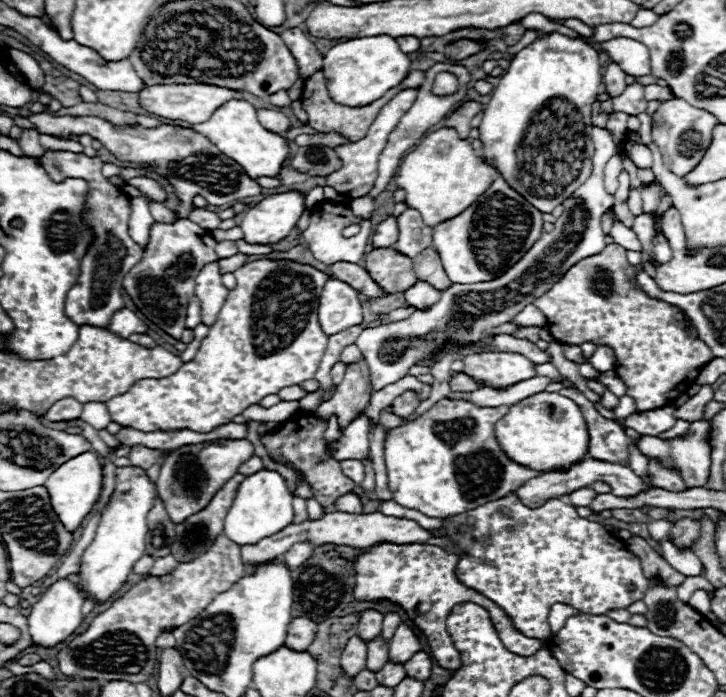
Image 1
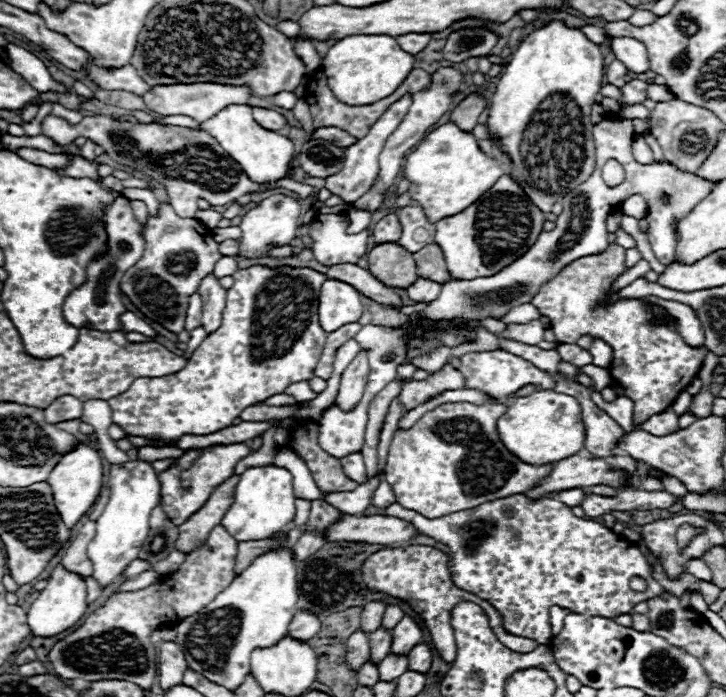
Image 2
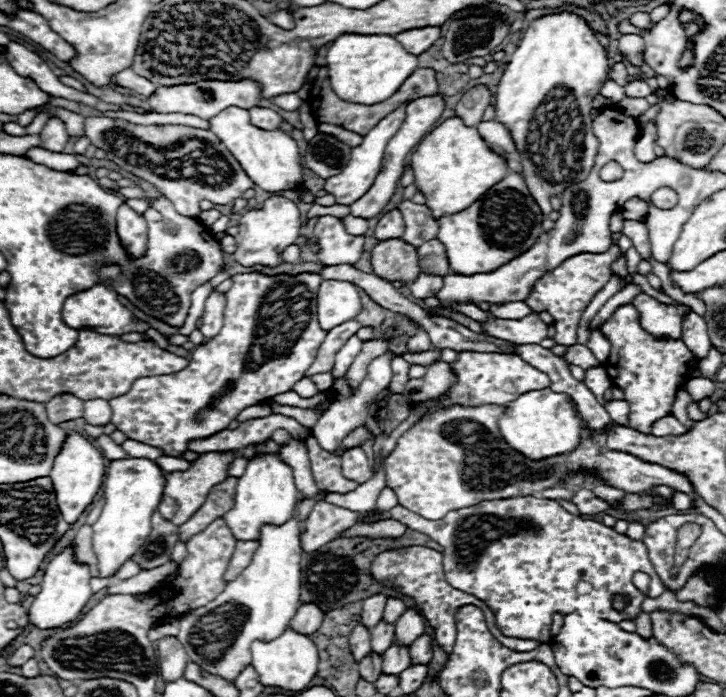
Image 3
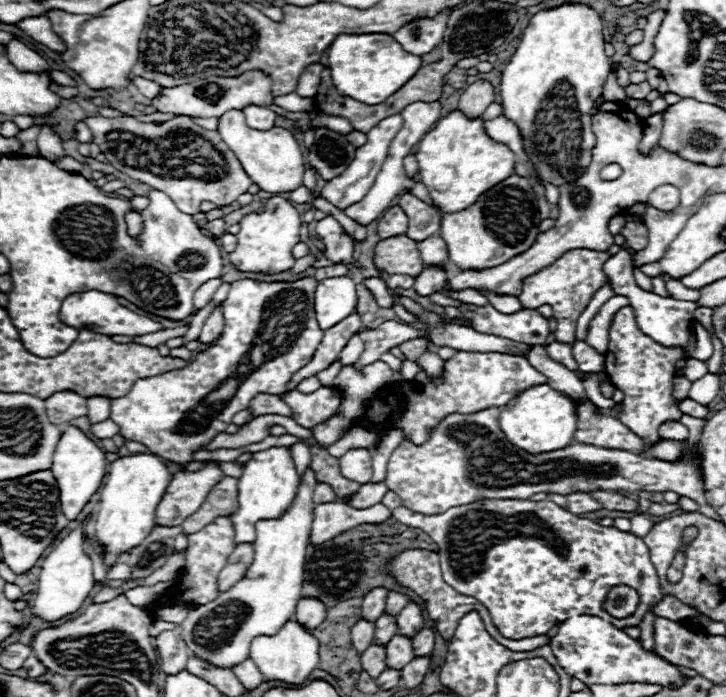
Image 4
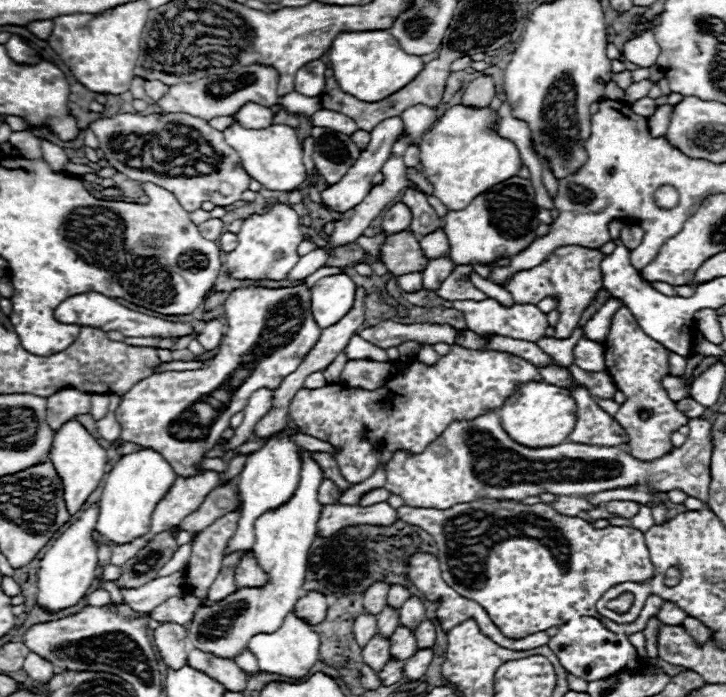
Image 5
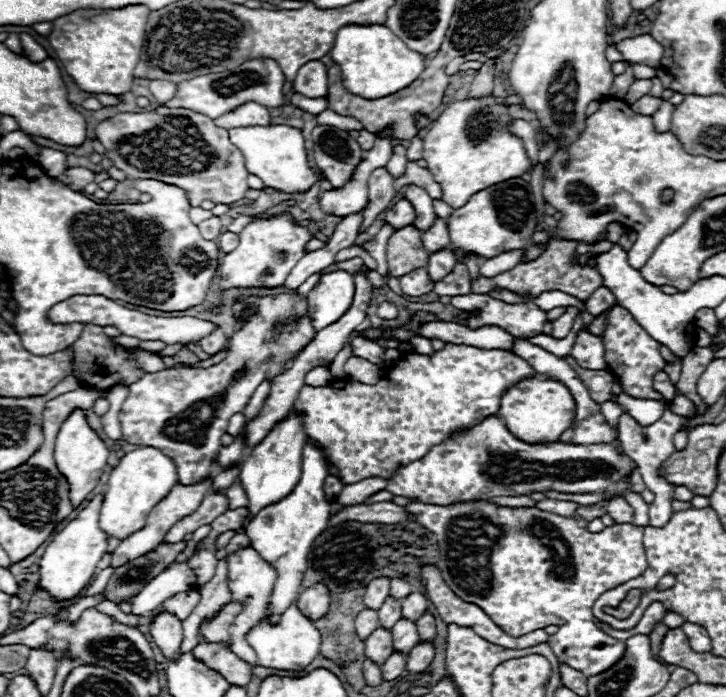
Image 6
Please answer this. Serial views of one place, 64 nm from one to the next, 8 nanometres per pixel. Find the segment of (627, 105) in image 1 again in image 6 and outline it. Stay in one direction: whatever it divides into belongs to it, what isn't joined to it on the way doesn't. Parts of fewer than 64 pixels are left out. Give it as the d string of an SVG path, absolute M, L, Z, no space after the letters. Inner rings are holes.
M634 80L634 84L630 86L628 94L622 98L626 104L632 104L636 102L638 98L650 94L650 88L652 88L652 80Z

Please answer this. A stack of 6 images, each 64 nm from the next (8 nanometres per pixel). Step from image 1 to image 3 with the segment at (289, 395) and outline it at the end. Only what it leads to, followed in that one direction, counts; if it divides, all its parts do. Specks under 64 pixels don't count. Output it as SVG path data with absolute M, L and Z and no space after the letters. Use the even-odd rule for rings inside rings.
M302 378L300 382L296 382L296 386L292 386L292 390L298 392L300 396L304 396L304 398L310 398L310 396L314 396L318 392L316 384L310 378Z

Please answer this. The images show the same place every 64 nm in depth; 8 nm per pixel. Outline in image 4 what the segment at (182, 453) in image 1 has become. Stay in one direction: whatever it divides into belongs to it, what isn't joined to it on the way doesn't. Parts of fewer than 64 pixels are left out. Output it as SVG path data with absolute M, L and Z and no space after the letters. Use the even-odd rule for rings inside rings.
M208 462L198 472L176 472L160 500L160 506L156 508L154 524L180 526L202 506L212 486L216 486L222 478L224 474L214 462Z

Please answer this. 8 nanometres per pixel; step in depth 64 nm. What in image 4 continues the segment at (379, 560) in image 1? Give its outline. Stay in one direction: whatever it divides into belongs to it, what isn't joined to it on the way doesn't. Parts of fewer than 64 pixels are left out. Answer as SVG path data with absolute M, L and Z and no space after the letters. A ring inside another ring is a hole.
M406 550L402 554L398 554L392 562L392 576L406 588L414 590L426 604L426 610L430 614L430 618L434 620L436 624L436 630L442 634L442 638L450 638L462 618L462 614L468 614L468 610L476 610L488 630L488 634L492 634L492 638L496 638L496 642L500 642L502 646L508 646L510 650L534 650L534 648L540 648L544 644L550 642L548 636L532 636L532 638L522 638L522 640L508 640L504 638L498 628L494 626L488 610L472 596L464 596L464 594L458 594L452 586L448 586L444 580L442 580L442 572L440 572L440 556L438 552L430 552L430 550Z

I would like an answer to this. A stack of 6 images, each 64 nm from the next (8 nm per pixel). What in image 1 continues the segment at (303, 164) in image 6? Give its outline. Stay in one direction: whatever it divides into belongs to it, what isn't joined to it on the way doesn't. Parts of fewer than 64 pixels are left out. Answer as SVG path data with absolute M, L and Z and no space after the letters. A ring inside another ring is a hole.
M230 100L228 104L220 106L210 120L196 124L192 130L210 138L224 154L228 154L228 158L240 162L240 166L244 166L244 172L252 180L258 180L262 176L276 178L290 152L286 138L282 138L280 134L268 132L266 128L260 126L256 118L256 108L246 100Z

